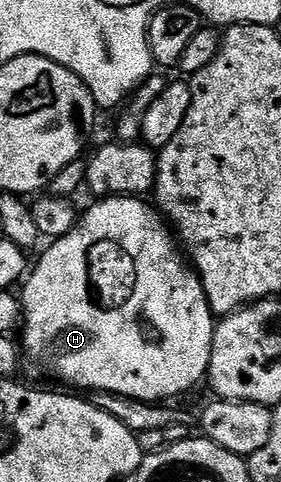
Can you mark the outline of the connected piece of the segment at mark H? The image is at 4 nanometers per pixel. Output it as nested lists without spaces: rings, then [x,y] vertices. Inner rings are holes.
[[[109,195],[95,200],[96,204],[88,212],[81,214],[76,220],[76,227],[70,229],[61,239],[51,240],[47,244],[44,256],[35,260],[30,274],[23,280],[22,294],[22,351],[32,359],[41,359],[44,363],[52,363],[52,371],[64,383],[72,387],[85,387],[88,393],[93,391],[109,391],[115,395],[125,395],[131,399],[140,399],[143,403],[159,404],[161,401],[172,401],[175,395],[184,395],[191,387],[205,382],[212,352],[212,334],[216,331],[216,323],[212,307],[204,292],[200,276],[190,269],[182,254],[181,248],[174,242],[173,232],[169,224],[162,218],[159,210],[151,202],[130,195]]]

